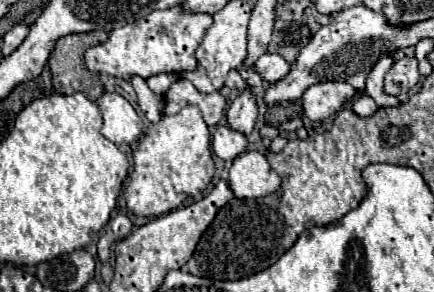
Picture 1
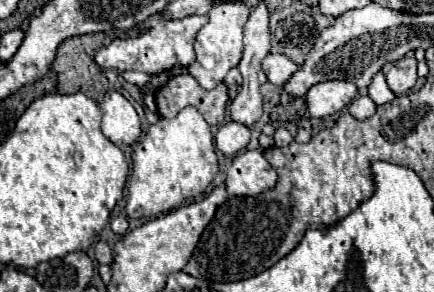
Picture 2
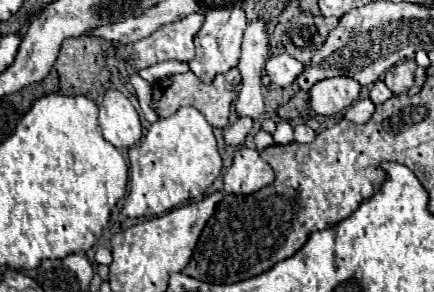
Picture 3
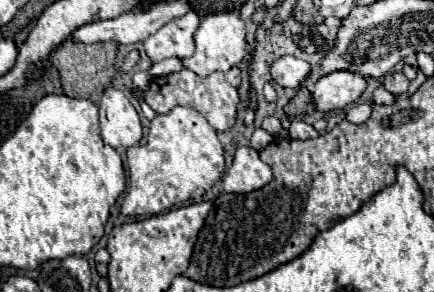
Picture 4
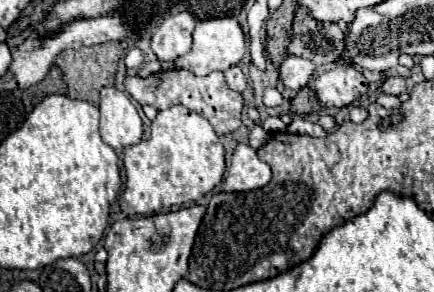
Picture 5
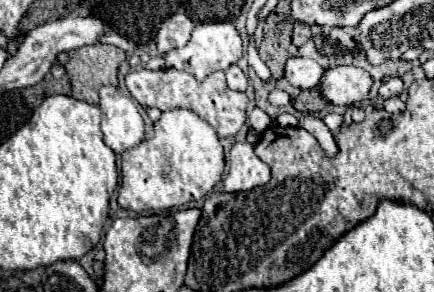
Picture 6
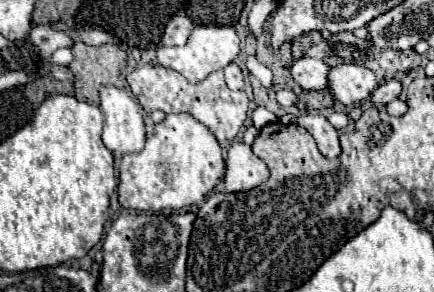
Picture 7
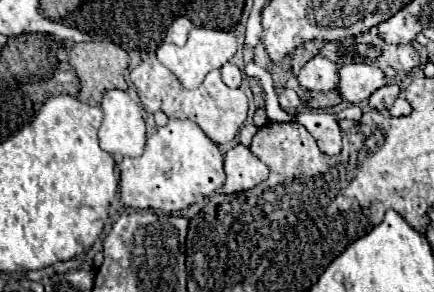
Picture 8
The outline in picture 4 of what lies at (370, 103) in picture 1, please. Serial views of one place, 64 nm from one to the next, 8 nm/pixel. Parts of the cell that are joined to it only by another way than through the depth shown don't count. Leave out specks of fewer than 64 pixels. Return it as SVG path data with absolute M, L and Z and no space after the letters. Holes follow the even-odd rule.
M356 104L346 110L346 120L354 122L354 124L364 124L370 118L370 112L372 112L370 104Z

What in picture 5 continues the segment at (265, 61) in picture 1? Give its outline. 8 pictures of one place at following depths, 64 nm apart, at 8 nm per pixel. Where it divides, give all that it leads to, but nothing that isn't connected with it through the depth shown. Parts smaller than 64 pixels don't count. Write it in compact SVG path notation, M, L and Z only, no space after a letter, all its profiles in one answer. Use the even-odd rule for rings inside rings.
M286 56L284 62L280 64L278 68L280 72L280 82L286 86L286 88L292 88L292 90L300 90L308 84L308 80L312 78L314 74L314 64L310 60L304 60L304 58L298 58L298 56Z

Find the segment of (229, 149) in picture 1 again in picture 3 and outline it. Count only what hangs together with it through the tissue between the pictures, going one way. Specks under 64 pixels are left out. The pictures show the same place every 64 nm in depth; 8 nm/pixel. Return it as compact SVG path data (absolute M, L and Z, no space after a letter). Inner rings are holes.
M240 118L238 122L234 122L234 124L230 124L228 128L222 130L222 138L228 146L242 146L246 136L250 134L250 128L252 128L252 120Z

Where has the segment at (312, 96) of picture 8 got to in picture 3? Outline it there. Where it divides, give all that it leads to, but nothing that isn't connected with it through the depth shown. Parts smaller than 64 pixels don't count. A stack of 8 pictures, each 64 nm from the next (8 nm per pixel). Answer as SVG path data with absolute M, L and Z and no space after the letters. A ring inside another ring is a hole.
M298 92L290 102L282 104L276 114L282 120L292 120L296 116L306 116L308 114L308 92Z

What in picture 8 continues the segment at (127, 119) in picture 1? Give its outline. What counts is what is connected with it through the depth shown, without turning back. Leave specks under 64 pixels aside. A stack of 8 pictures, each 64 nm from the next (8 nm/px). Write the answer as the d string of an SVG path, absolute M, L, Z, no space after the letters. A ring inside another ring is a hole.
M108 90L102 98L104 122L100 126L100 146L114 158L140 156L146 144L146 126L140 106L124 90Z

